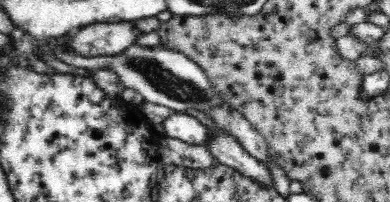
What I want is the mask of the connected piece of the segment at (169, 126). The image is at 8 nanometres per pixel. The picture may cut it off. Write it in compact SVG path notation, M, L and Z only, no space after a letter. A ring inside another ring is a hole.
M172 111L162 123L168 140L181 141L187 144L204 145L208 138L210 128L202 124L189 113Z

